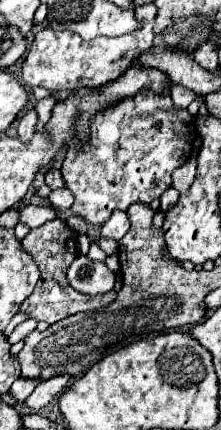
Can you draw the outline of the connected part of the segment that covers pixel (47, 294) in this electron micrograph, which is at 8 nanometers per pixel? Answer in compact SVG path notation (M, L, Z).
M53 219L37 229L31 229L29 235L23 239L23 247L25 247L25 251L29 251L33 255L43 277L37 283L37 289L31 293L31 297L25 299L25 303L21 305L19 311L29 313L37 321L47 321L49 325L53 325L53 323L57 323L69 315L75 315L79 311L93 311L93 309L101 309L111 303L111 295L97 295L97 297L83 295L67 283L65 271L77 257L79 245L77 245L77 233L73 229L69 229L69 225L65 221Z

